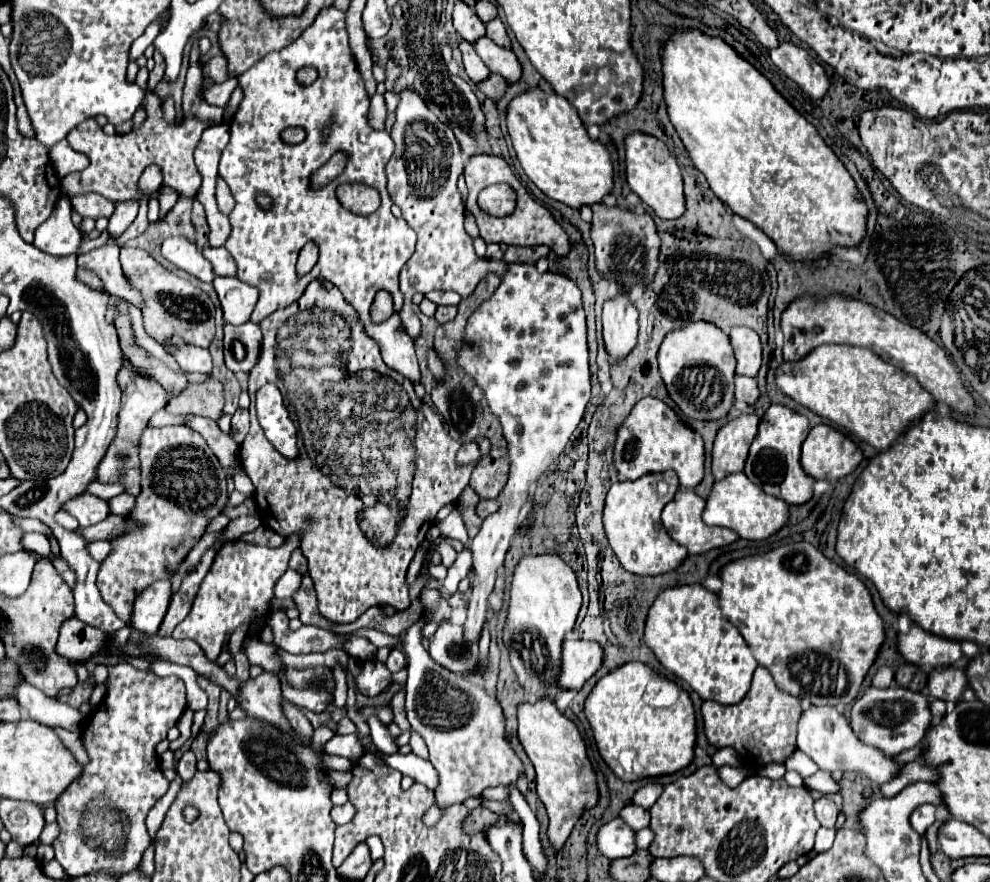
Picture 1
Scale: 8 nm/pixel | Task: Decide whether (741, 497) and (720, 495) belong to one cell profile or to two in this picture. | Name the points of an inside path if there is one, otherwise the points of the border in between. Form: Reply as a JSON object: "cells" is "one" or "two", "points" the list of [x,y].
{"cells":"one","points":[[732,498]]}

